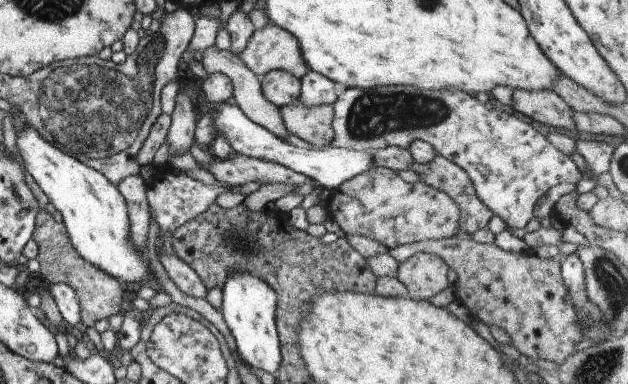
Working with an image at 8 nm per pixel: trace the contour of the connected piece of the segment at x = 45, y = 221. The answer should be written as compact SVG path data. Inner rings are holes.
M21 168L21 174L23 174L23 182L27 184L27 188L31 190L33 198L39 204L38 217L36 218L35 230L32 236L38 246L36 260L39 263L39 271L37 275L51 283L65 283L73 289L73 292L77 295L81 310L80 321L85 326L93 326L101 318L109 318L113 314L122 312L122 284L113 276L103 272L103 270L99 270L97 266L85 262L73 250L63 222L57 221L44 209L45 204L48 202L47 196L43 194L40 186L37 186L37 182L31 178L31 175L24 168Z

